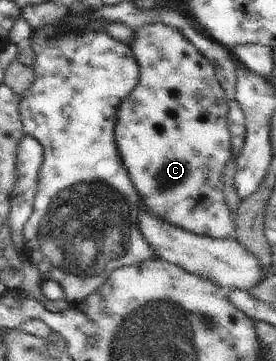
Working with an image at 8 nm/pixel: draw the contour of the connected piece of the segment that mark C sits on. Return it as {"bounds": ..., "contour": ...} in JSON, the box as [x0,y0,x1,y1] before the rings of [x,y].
{"bounds":[115,22,236,238],"contour":[[[158,22],[155,24],[148,23],[146,26],[137,28],[135,36],[129,45],[139,65],[139,80],[136,87],[130,92],[130,95],[119,105],[117,111],[117,122],[115,125],[115,140],[117,143],[118,153],[121,155],[122,163],[128,170],[130,179],[136,188],[136,191],[143,199],[144,205],[157,218],[163,219],[172,225],[184,228],[201,236],[210,236],[213,238],[230,238],[234,237],[236,231],[235,217],[230,216],[228,205],[224,202],[224,182],[222,173],[226,163],[230,161],[233,153],[231,152],[231,133],[227,113],[229,107],[225,99],[225,91],[215,79],[215,69],[196,46],[184,37],[179,29],[170,27],[168,24]]]}

